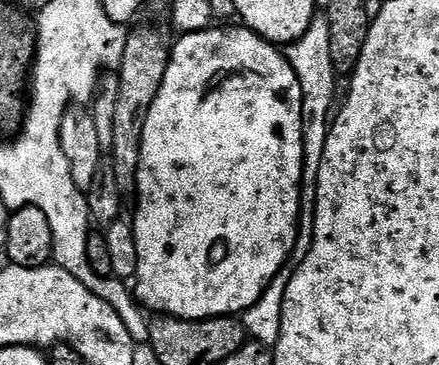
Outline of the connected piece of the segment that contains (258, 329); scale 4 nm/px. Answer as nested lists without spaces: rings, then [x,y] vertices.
[[[316,17],[310,22],[310,28],[308,29],[308,33],[304,33],[304,37],[300,37],[295,43],[289,44],[285,48],[284,54],[286,56],[287,61],[292,65],[292,69],[296,73],[296,77],[300,81],[300,89],[302,90],[302,122],[304,124],[302,129],[302,140],[304,141],[304,157],[306,158],[302,162],[302,214],[300,216],[300,222],[298,225],[298,240],[296,241],[296,245],[292,249],[292,253],[290,254],[290,262],[289,265],[284,266],[280,269],[280,273],[276,273],[276,277],[271,281],[268,285],[268,289],[264,294],[260,297],[260,301],[256,301],[256,305],[252,305],[248,310],[243,311],[240,316],[240,322],[243,327],[246,329],[246,334],[249,336],[253,342],[263,343],[264,346],[269,347],[271,349],[276,345],[276,341],[280,337],[280,325],[282,324],[282,306],[284,305],[284,293],[286,292],[286,286],[288,285],[288,281],[294,275],[294,268],[300,266],[304,261],[304,257],[308,257],[308,249],[312,245],[312,237],[314,236],[314,188],[318,186],[318,170],[320,169],[320,161],[322,160],[322,154],[324,153],[324,145],[326,144],[326,132],[328,130],[328,120],[331,118],[332,112],[335,110],[336,102],[334,103],[334,82],[336,82],[336,76],[334,73],[334,62],[332,61],[332,45],[328,45],[328,21],[324,17]]]

